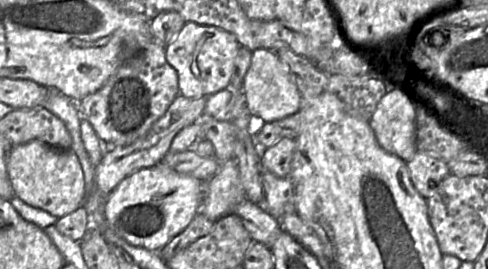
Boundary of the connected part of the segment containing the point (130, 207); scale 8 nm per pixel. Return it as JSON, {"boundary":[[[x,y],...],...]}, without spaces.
{"boundary":[[[158,163],[126,177],[116,186],[106,198],[106,218],[129,244],[159,251],[200,212],[203,182],[208,181],[179,174]]]}

